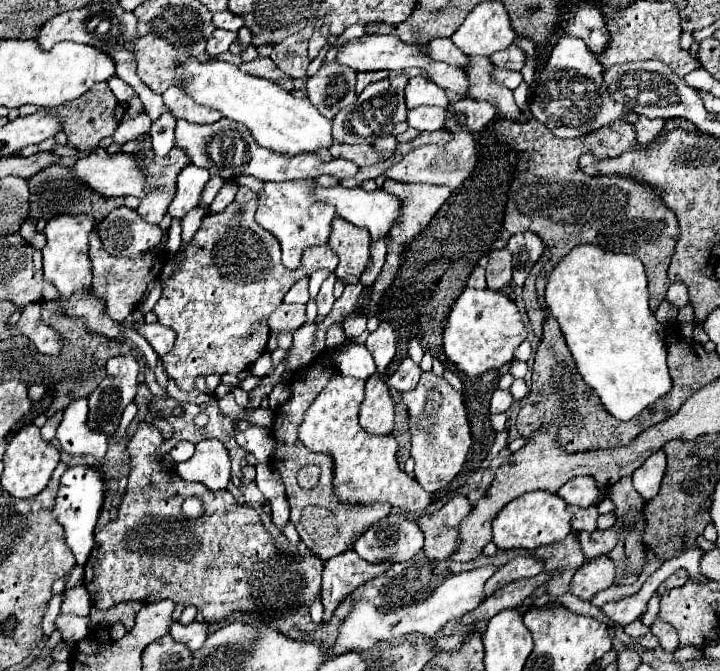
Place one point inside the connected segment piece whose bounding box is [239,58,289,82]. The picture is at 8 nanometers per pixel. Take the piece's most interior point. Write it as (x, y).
(263, 67)

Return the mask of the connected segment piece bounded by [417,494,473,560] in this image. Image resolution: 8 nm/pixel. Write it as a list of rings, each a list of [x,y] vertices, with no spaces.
[[[465,496],[451,498],[441,510],[433,514],[423,514],[417,522],[425,534],[423,552],[429,560],[447,560],[459,542],[457,526],[471,512],[471,504]]]

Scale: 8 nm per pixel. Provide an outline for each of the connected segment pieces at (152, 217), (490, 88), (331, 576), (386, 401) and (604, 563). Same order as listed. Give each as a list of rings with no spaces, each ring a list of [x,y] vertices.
[[[173,148],[165,158],[159,158],[155,154],[145,156],[143,152],[135,154],[141,158],[147,180],[151,184],[149,194],[141,198],[141,204],[137,208],[139,216],[149,224],[159,224],[167,212],[167,206],[171,204],[175,196],[175,180],[183,166],[189,164],[187,154],[181,148]]]
[[[471,56],[469,60],[471,60],[471,66],[465,68],[465,72],[471,80],[469,96],[475,100],[487,100],[489,104],[493,104],[497,108],[497,116],[501,116],[501,118],[519,120],[521,112],[513,100],[513,92],[509,88],[501,86],[493,78],[493,62],[489,58],[481,58],[481,56]]]
[[[349,548],[345,554],[327,560],[323,564],[323,584],[321,584],[321,600],[325,606],[323,622],[329,622],[339,602],[347,594],[351,594],[361,582],[367,582],[369,578],[375,578],[389,568],[391,568],[389,562],[379,564],[365,562],[353,548]]]
[[[377,376],[367,380],[365,400],[359,410],[359,424],[375,436],[389,436],[393,432],[393,400],[387,384]]]
[[[599,556],[599,558],[593,558],[593,560],[585,562],[573,574],[571,594],[575,594],[581,600],[591,602],[591,598],[597,592],[613,586],[613,580],[615,580],[615,564],[613,564],[613,560],[609,560],[607,556]]]

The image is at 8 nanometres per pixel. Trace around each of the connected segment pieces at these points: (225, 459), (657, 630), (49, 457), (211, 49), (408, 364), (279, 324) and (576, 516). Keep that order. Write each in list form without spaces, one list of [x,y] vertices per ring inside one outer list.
[[[203,440],[187,462],[177,464],[177,474],[187,482],[201,482],[211,492],[225,490],[231,474],[229,450],[219,440]]]
[[[655,618],[655,622],[651,624],[651,632],[659,638],[659,644],[665,652],[675,652],[679,648],[679,638],[677,638],[677,630],[667,624],[667,622],[661,622],[659,618]]]
[[[25,424],[17,434],[11,438],[7,452],[3,456],[5,470],[1,474],[1,486],[5,492],[9,492],[13,498],[33,498],[41,490],[45,490],[51,472],[59,464],[59,450],[41,438],[41,432],[35,424]]]
[[[215,30],[213,36],[207,42],[207,54],[209,56],[217,56],[229,50],[229,46],[237,40],[237,32],[229,32],[229,30]]]
[[[407,356],[407,358],[403,360],[403,364],[399,366],[399,370],[387,380],[387,384],[389,384],[389,388],[393,388],[393,390],[397,390],[397,392],[403,394],[403,392],[407,392],[407,390],[413,390],[413,388],[417,386],[419,378],[421,378],[419,366]]]
[[[281,304],[269,318],[267,324],[271,332],[283,334],[283,332],[293,332],[305,324],[305,306],[303,304]]]
[[[571,506],[569,508],[573,518],[571,518],[571,526],[573,530],[579,530],[579,532],[593,532],[597,530],[597,506],[589,506],[589,508],[577,508],[577,506]]]

